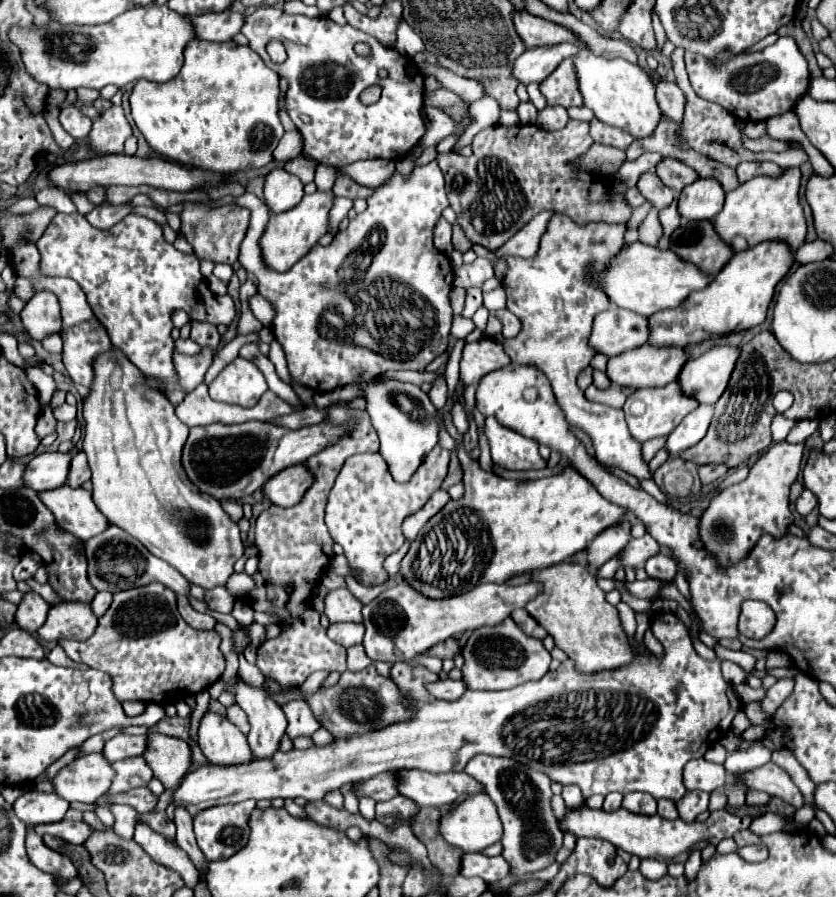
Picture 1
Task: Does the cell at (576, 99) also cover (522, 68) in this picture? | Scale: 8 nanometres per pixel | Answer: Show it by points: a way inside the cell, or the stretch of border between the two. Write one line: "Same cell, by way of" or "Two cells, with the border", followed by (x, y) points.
Two cells, with the border (539, 84), (541, 84), (549, 75), (551, 75), (551, 73), (559, 66), (559, 63), (561, 63), (561, 61), (564, 61), (567, 57), (574, 58)

